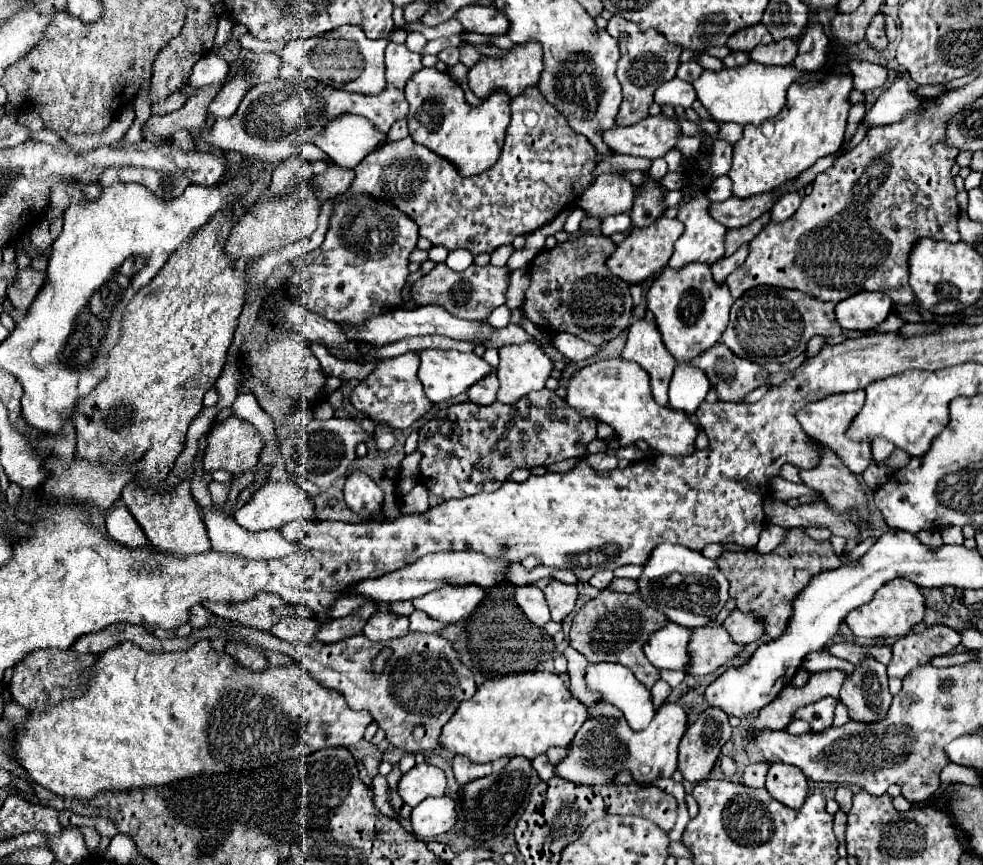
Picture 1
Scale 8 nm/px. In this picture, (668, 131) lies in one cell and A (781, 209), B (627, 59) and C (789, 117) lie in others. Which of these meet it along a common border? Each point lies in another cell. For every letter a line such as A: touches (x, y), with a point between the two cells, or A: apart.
A: apart
B: touches (634, 123)
C: apart

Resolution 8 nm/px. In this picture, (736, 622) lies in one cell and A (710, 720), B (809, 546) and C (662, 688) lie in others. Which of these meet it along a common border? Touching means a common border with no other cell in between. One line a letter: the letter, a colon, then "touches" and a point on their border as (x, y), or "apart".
A: apart
B: touches (756, 618)
C: apart

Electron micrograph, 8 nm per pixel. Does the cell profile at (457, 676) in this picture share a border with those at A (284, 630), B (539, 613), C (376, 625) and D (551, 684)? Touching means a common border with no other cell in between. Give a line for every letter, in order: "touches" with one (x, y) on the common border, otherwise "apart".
A: touches (276, 636)
B: apart
C: touches (384, 639)
D: touches (451, 716)

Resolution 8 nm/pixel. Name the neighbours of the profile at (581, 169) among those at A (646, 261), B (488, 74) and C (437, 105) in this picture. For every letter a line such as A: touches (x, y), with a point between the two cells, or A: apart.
A: apart
B: touches (524, 89)
C: touches (454, 163)

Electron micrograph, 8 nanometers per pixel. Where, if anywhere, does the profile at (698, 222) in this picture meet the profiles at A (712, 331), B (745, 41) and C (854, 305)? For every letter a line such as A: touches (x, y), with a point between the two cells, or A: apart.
A: touches (688, 263)
B: apart
C: apart

